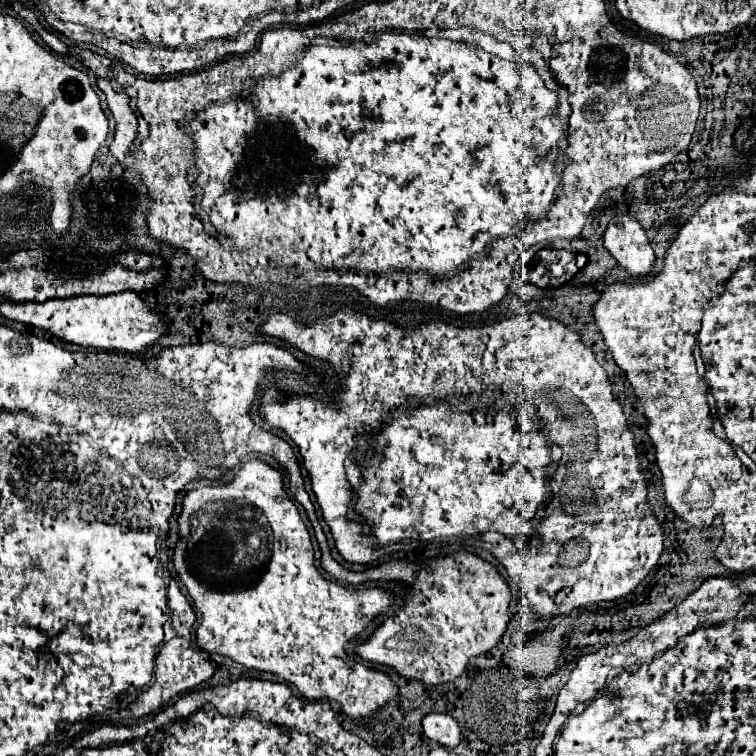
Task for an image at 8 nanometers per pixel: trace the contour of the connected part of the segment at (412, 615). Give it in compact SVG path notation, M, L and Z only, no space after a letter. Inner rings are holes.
M457 551L433 557L421 565L405 607L397 617L383 621L369 641L357 647L357 653L429 685L453 681L465 671L471 657L487 653L499 643L509 625L511 599L511 589L497 567L479 555Z

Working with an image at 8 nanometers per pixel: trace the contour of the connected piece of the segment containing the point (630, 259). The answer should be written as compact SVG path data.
M617 215L605 231L605 249L633 277L645 277L655 265L653 247L637 219Z

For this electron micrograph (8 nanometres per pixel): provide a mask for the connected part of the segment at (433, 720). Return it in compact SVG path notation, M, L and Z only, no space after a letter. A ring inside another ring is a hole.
M429 713L423 717L423 733L431 739L441 743L443 747L457 747L461 741L461 729L457 721L449 713Z

